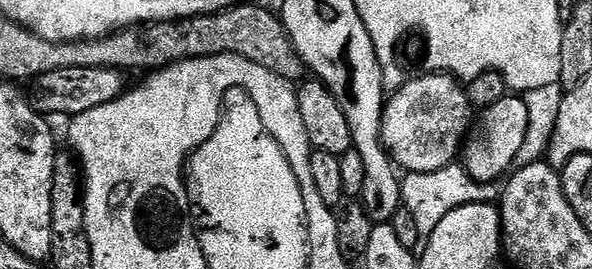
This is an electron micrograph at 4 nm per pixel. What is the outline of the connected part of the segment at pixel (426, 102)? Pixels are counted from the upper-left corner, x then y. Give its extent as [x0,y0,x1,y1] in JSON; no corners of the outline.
[379,72,473,172]

